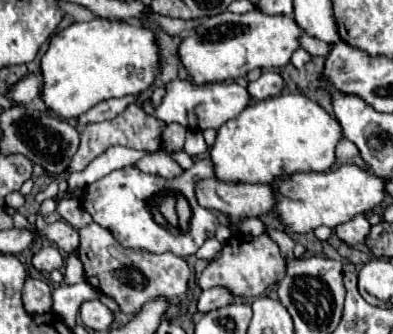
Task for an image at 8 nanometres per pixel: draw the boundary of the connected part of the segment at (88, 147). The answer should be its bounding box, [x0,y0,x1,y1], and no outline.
[68,103,166,171]

